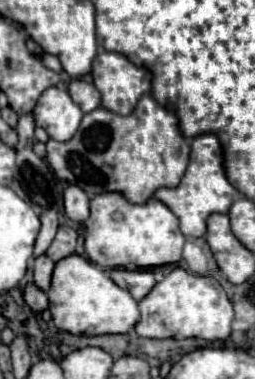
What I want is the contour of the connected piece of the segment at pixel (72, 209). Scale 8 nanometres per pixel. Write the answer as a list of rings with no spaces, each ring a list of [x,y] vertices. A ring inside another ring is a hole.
[[[69,185],[65,189],[65,215],[75,223],[81,223],[89,217],[89,197],[77,185]]]

